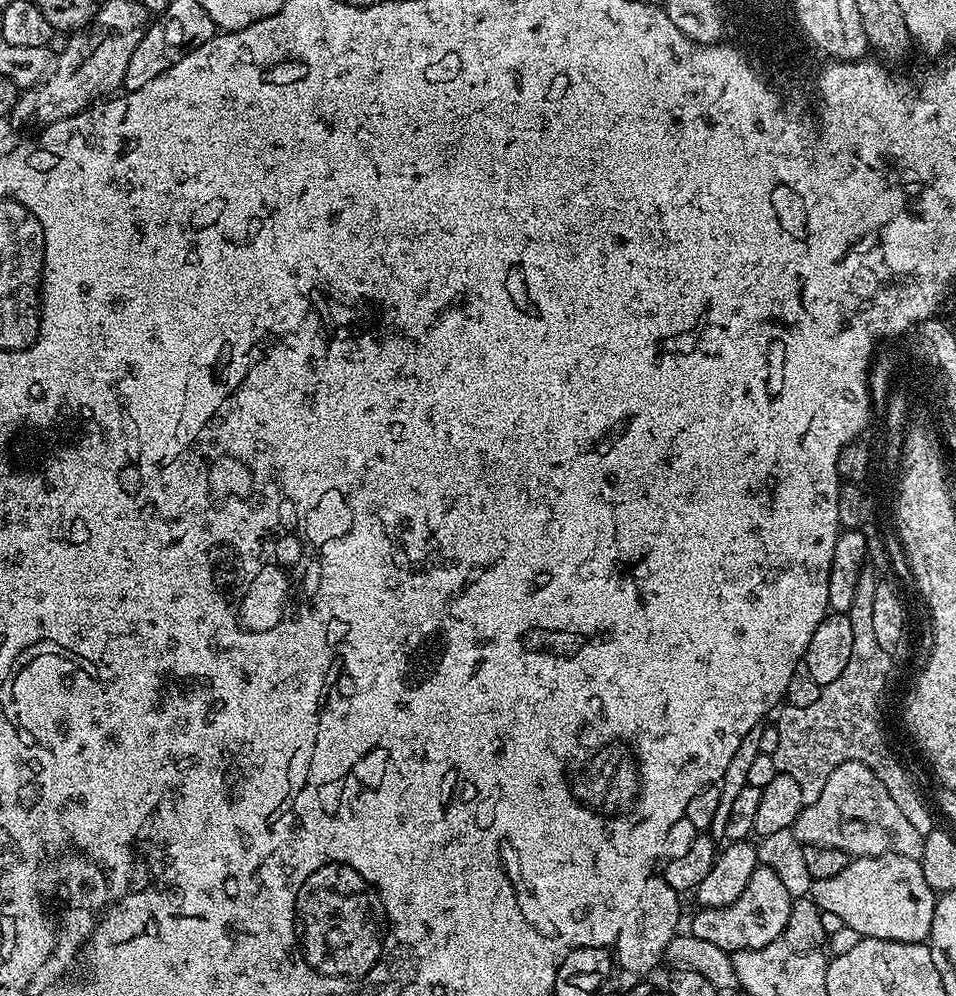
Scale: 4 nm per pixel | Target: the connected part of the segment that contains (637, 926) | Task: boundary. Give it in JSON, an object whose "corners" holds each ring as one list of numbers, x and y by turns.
{"corners":[[654,874,649,878,642,889,642,895,638,897,638,906,634,906,634,914,626,918,614,945,614,960,619,971,621,968,634,976,632,978,644,978,648,976,647,972,654,971,662,964,666,946,670,946,678,934,679,928,676,927,680,924,680,900,681,893,667,884,663,875]]}

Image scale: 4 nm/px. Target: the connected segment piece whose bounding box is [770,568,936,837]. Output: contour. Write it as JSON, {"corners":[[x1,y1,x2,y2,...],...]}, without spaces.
{"corners":[[870,568,860,572,851,610,847,613,850,624,855,626,856,634,854,650,850,650,850,662,846,662,846,670,842,670,840,677,821,687,818,702,801,708,785,707,780,721,775,721,774,724,778,730,778,750,770,760,771,763,776,763,776,772,790,774,790,778,802,786,805,804,818,802,818,794,822,794,826,778,832,776,832,771,838,765,851,760,862,763,886,786,890,798,909,819,910,826,926,837,936,827,936,821,924,802,925,797,909,787,908,780,905,780,900,768,893,763,892,756,888,756,876,722,876,696,881,685,890,681,894,666,894,660,878,646,877,635,873,634,874,598,878,583,878,576]]}

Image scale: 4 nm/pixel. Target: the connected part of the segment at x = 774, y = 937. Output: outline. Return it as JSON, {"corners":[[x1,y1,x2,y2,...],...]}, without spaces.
{"corners":[[757,866,750,882,746,882,746,890,742,890,740,897,732,904,728,904,725,908,699,909,700,913,692,920,691,935,702,938,702,942,720,946,729,954,749,952,752,948,775,944,783,937,793,899,786,886,782,886,782,878,778,878,774,870]]}

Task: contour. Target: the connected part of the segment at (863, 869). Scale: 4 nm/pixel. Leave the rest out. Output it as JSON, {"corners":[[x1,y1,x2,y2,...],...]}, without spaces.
{"corners":[[857,856,838,874,812,881,812,901,821,912,838,914,845,928,858,930,860,937,879,940,919,941,927,937,937,893,926,882,919,860,905,856]]}

